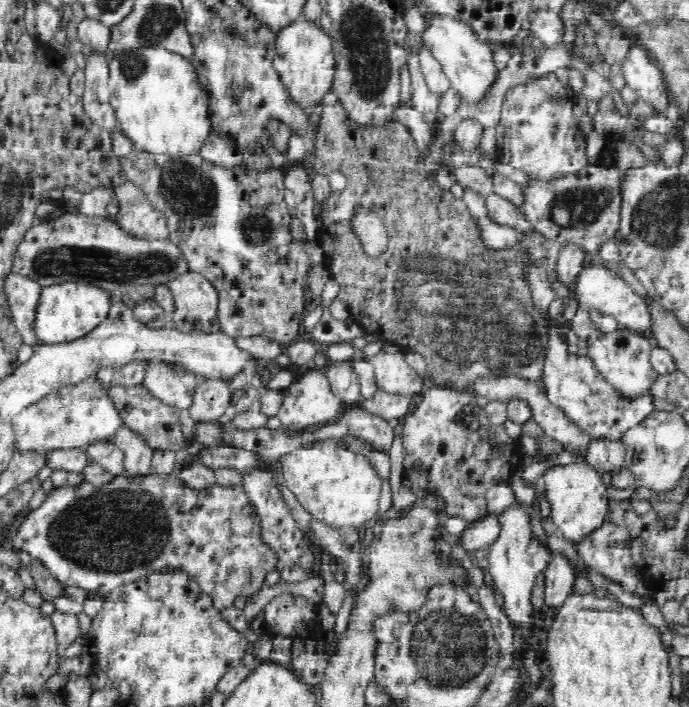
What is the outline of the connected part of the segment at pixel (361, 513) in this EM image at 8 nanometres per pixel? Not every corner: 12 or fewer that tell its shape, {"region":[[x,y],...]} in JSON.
{"region":[[322,440],[280,459],[302,507],[331,527],[379,511],[382,478]]}

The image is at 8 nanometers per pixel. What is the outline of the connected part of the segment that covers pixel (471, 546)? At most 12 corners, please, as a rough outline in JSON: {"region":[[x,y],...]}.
{"region":[[488,514],[458,535],[465,552],[498,538],[498,516]]}

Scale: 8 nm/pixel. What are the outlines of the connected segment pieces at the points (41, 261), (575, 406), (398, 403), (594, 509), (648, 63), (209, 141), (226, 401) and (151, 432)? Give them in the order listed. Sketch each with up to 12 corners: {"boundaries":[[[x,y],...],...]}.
{"boundaries":[[[61,210],[26,232],[11,272],[110,292],[189,267],[169,240]],[[550,318],[541,382],[591,439],[620,441],[654,410],[588,357],[570,355]],[[377,389],[358,404],[388,421],[402,420],[410,412],[411,397]],[[586,460],[546,470],[549,519],[578,542],[606,522],[601,473]],[[635,42],[621,69],[626,85],[663,112],[671,101],[663,72]],[[211,134],[199,155],[213,166],[234,168],[242,152],[232,139]],[[205,380],[194,386],[187,409],[196,423],[218,422],[235,397],[228,383]],[[144,385],[112,387],[125,424],[147,447],[176,452],[190,444],[180,410]]]}

